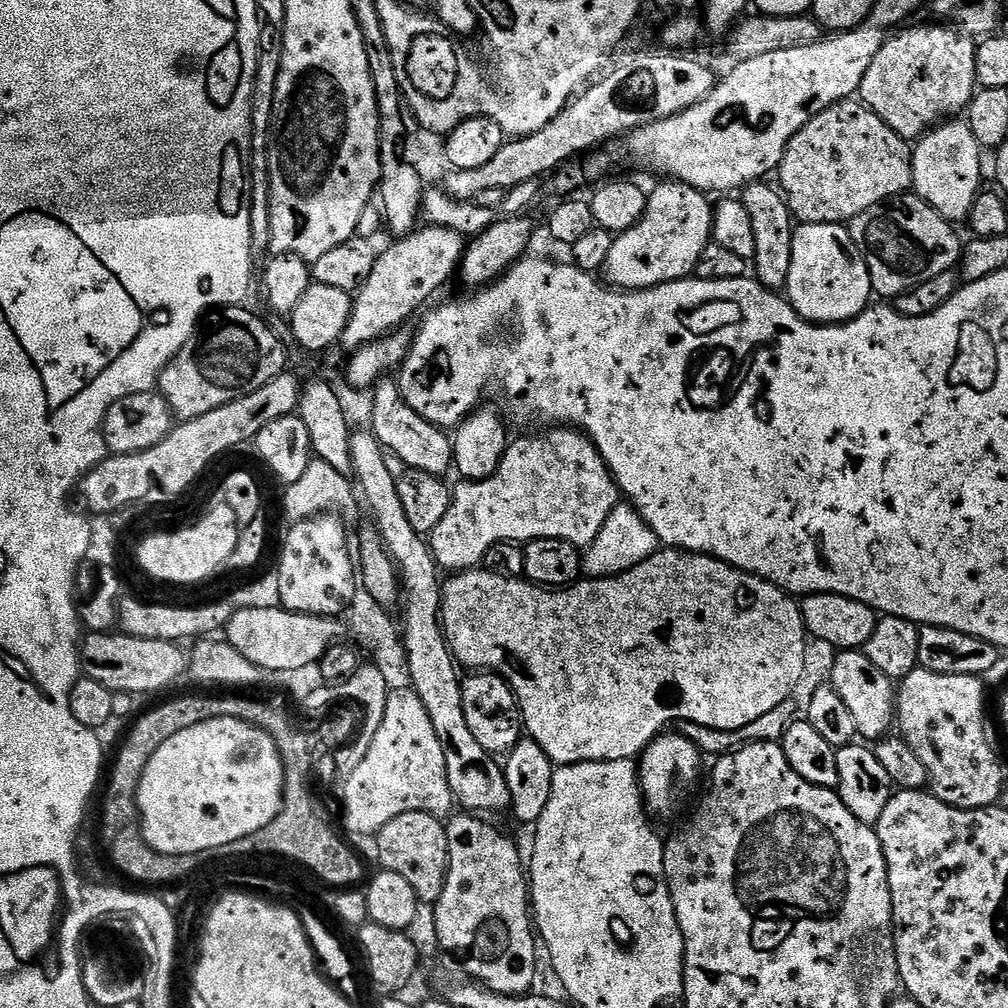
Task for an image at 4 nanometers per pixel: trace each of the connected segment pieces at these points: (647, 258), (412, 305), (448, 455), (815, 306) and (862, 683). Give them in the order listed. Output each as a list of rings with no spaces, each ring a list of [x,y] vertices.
[[[679,180],[657,184],[660,185],[648,192],[646,210],[639,222],[630,230],[619,233],[614,246],[610,246],[610,255],[606,257],[602,276],[617,290],[643,290],[656,288],[660,284],[669,284],[675,280],[689,279],[696,271],[698,258],[702,258],[702,250],[706,250],[706,246],[712,240],[713,201],[705,193],[688,184],[681,184]]]
[[[421,227],[411,235],[397,239],[381,251],[370,278],[354,294],[350,322],[340,336],[340,344],[355,350],[403,329],[404,323],[447,282],[453,279],[466,251],[465,237],[449,228]]]
[[[392,378],[381,379],[372,389],[374,394],[374,414],[370,431],[391,455],[397,456],[405,469],[426,470],[426,474],[447,477],[454,468],[452,458],[453,437],[436,424],[426,422],[402,398],[399,383]]]
[[[800,224],[793,232],[794,245],[791,246],[786,298],[795,312],[808,323],[814,324],[842,324],[864,312],[874,294],[870,272],[847,227],[840,224]]]
[[[844,650],[832,664],[832,680],[830,686],[835,689],[842,702],[846,702],[846,710],[854,717],[857,733],[865,741],[875,742],[891,733],[896,718],[897,685],[870,658],[866,658],[863,651]]]

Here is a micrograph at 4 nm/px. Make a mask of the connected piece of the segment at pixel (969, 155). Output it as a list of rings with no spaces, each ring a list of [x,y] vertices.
[[[944,122],[931,129],[927,134],[921,136],[918,143],[912,148],[912,188],[915,195],[919,196],[921,200],[925,200],[943,220],[949,222],[967,221],[976,197],[982,191],[980,155],[982,155],[980,143],[974,138],[967,122]]]

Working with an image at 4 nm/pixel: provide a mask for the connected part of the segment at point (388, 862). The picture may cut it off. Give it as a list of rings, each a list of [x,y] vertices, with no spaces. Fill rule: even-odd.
[[[424,812],[400,814],[398,818],[382,826],[374,837],[374,843],[376,843],[376,852],[380,855],[379,867],[386,872],[402,874],[402,878],[406,878],[406,882],[414,886],[421,905],[435,905],[440,899],[448,877],[448,830],[445,821]]]

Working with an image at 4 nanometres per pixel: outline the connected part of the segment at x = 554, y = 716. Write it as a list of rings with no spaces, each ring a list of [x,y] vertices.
[[[670,547],[658,550],[650,558],[638,562],[638,566],[617,576],[604,576],[600,580],[584,578],[559,590],[541,588],[527,578],[494,574],[483,566],[470,568],[466,572],[449,575],[443,581],[440,614],[444,636],[448,639],[457,665],[464,667],[465,664],[468,670],[495,670],[507,680],[520,703],[523,731],[534,742],[538,742],[542,750],[546,750],[556,766],[636,760],[667,729],[664,728],[667,724],[675,725],[681,721],[720,731],[742,730],[793,695],[792,691],[799,686],[804,676],[804,663],[808,660],[810,645],[801,605],[789,593],[760,576],[743,572],[713,556],[703,556],[701,552],[682,552]]]

